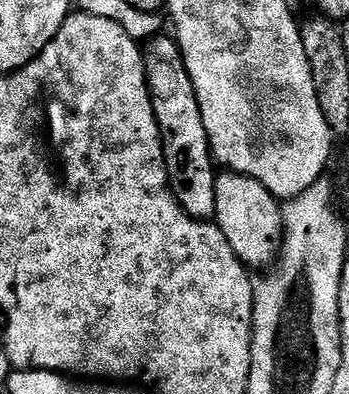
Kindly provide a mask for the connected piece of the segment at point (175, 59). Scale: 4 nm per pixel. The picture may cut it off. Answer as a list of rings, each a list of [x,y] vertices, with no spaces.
[[[158,33],[145,44],[146,84],[150,86],[150,100],[158,128],[162,134],[162,152],[166,158],[166,172],[170,178],[170,192],[190,214],[191,219],[213,220],[216,209],[216,160],[210,150],[208,133],[200,117],[196,89],[184,65],[177,38]]]

